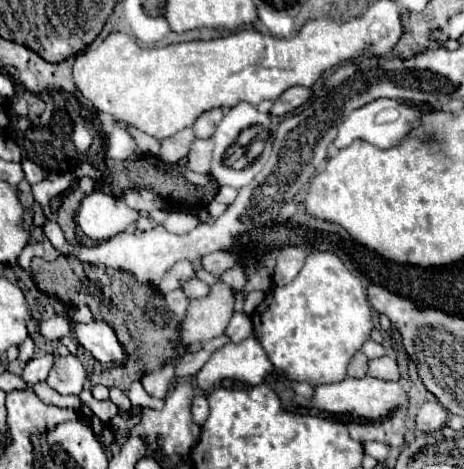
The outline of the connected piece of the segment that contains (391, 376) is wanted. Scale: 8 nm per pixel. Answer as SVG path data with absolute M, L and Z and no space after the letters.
M391 355L369 361L369 377L383 379L383 381L397 381L399 379L397 361Z

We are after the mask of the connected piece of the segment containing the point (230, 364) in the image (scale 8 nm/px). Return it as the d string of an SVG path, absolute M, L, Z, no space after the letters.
M249 337L237 345L227 343L223 349L215 351L197 373L197 385L203 391L223 379L241 381L247 385L261 385L267 375L275 371L275 365L269 361L257 337Z

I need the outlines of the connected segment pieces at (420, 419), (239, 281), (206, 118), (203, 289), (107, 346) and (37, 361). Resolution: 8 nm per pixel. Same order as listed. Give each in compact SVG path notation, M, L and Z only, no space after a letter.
M427 401L419 407L419 413L415 417L415 425L423 433L433 433L441 429L447 423L447 411L437 401Z
M239 266L227 270L219 278L232 287L233 295L235 295L235 297L241 290L243 290L243 287L247 283L243 269Z
M211 109L211 111L205 111L197 117L197 121L193 123L193 131L195 131L195 137L201 137L201 139L207 139L213 135L215 127L219 125L221 117L225 115L223 109Z
M193 279L193 281L185 281L183 285L183 291L187 297L195 297L195 299L201 299L201 297L207 297L209 295L209 285L205 285L201 279Z
M93 321L87 325L75 325L77 341L99 361L99 363L113 363L123 365L127 361L127 353L119 339L115 337L113 329L103 321Z
M47 353L43 357L35 357L35 359L31 359L27 363L27 367L23 371L23 377L29 383L43 381L43 379L47 379L47 375L49 375L49 371L51 371L53 365L55 365L55 355L53 353Z

